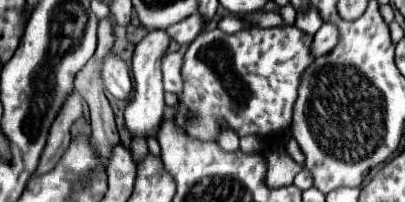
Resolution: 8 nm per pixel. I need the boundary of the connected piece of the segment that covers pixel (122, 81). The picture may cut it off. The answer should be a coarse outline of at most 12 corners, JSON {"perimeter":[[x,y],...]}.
{"perimeter":[[116,54],[102,66],[104,88],[118,100],[132,94],[130,70]]}

